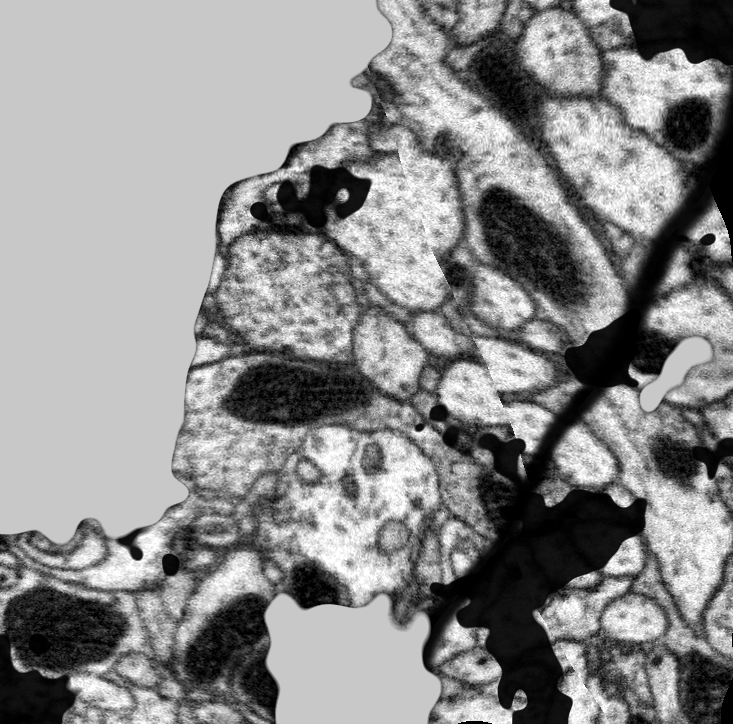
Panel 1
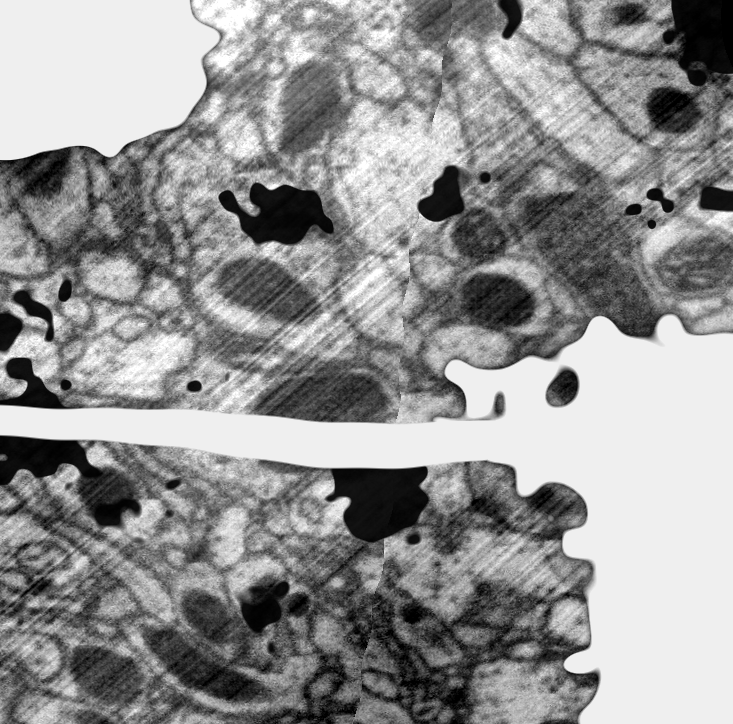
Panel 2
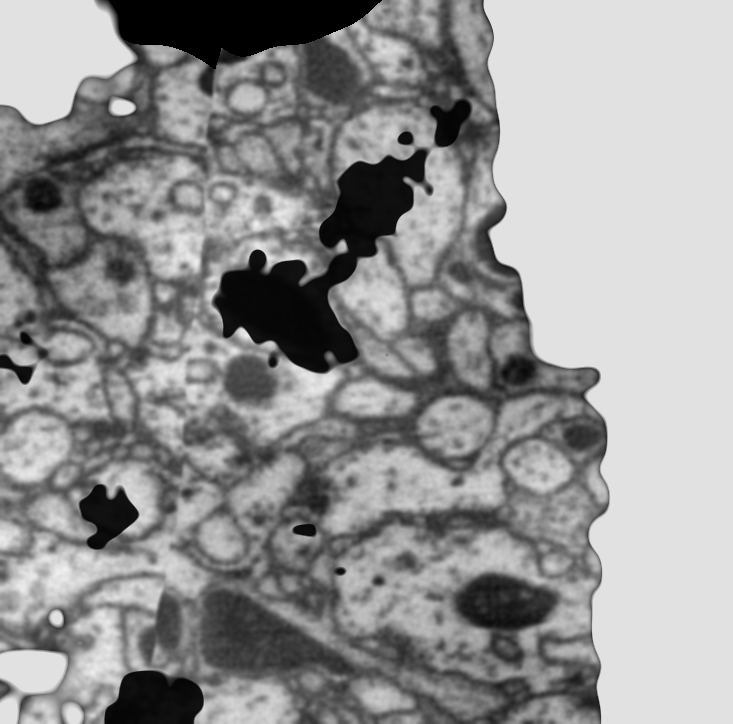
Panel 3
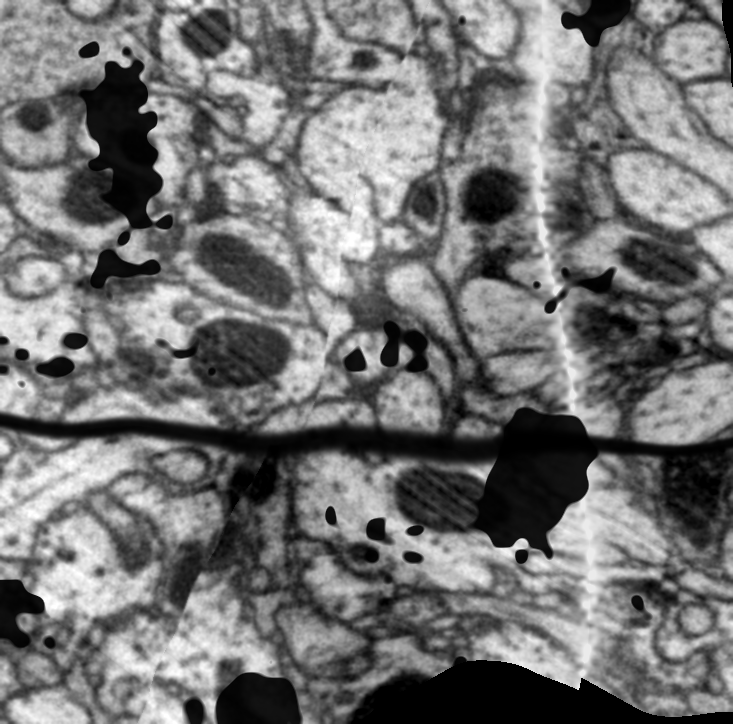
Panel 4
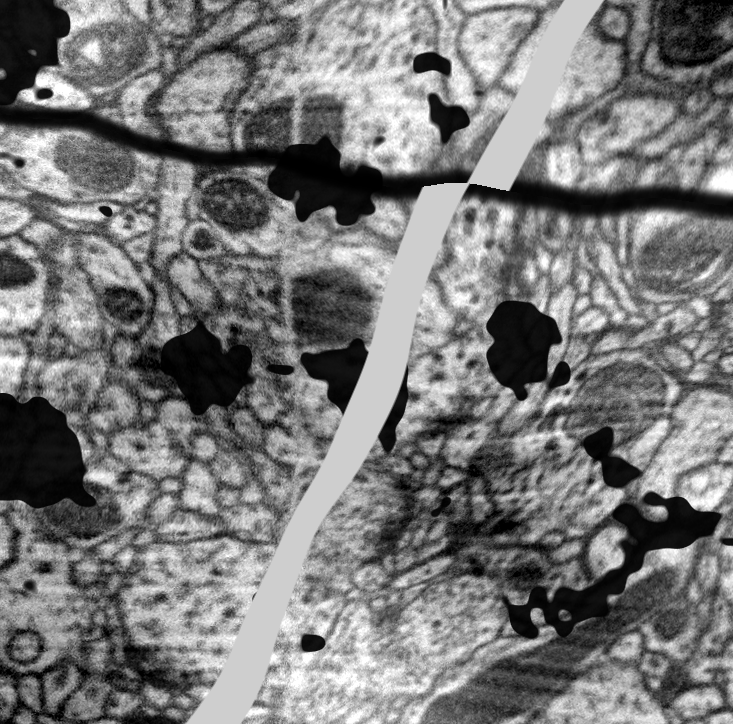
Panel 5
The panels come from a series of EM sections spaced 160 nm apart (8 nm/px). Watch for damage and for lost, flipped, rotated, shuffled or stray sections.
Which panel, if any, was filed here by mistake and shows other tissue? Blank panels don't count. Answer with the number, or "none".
5

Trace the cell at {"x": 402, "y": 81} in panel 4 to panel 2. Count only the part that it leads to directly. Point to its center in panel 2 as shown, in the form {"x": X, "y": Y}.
{"x": 395, "y": 176}

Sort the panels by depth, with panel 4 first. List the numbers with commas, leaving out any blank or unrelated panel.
4, 3, 2, 1

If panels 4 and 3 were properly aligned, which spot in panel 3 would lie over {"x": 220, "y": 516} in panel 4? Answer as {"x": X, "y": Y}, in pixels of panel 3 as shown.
{"x": 257, "y": 587}

